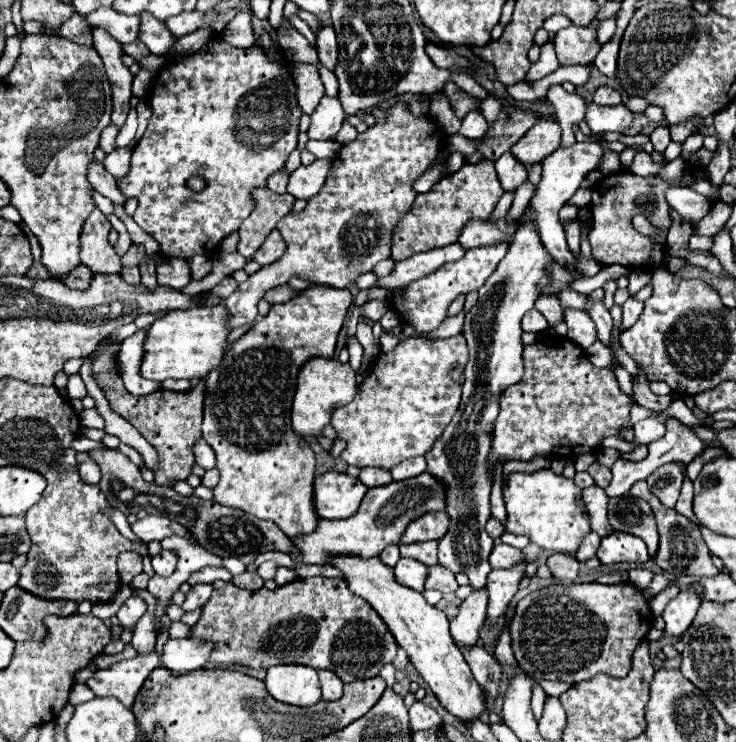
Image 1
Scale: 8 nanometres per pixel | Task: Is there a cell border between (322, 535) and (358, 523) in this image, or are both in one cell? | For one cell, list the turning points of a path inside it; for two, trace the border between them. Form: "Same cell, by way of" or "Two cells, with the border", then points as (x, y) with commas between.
Same cell, by way of (340, 529)

